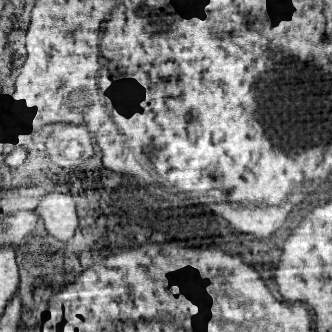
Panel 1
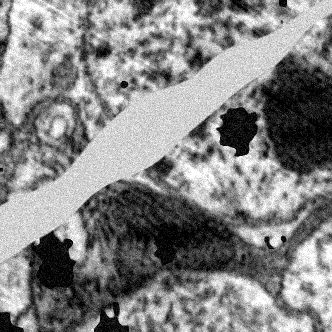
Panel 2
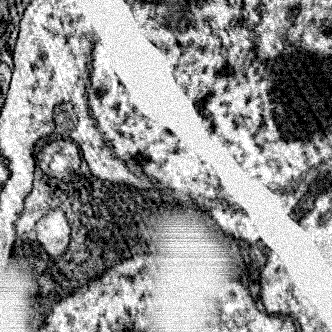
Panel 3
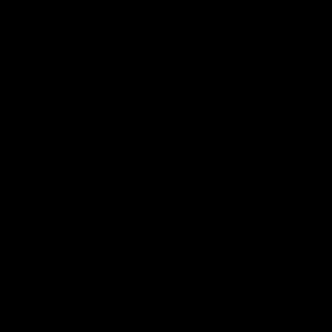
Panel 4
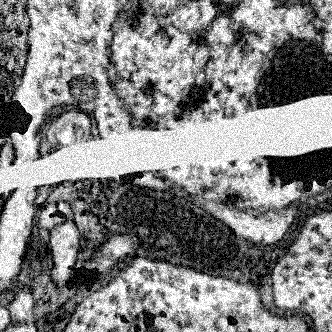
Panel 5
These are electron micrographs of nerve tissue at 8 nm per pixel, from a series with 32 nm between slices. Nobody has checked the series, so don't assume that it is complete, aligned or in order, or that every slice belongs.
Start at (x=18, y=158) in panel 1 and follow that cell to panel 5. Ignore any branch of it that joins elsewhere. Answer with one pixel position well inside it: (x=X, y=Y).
(x=5, y=161)

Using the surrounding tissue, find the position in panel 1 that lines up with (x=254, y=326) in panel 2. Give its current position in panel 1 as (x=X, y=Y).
(x=246, y=314)

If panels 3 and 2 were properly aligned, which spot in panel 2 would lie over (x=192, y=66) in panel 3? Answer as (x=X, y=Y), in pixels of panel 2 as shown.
(x=162, y=55)

